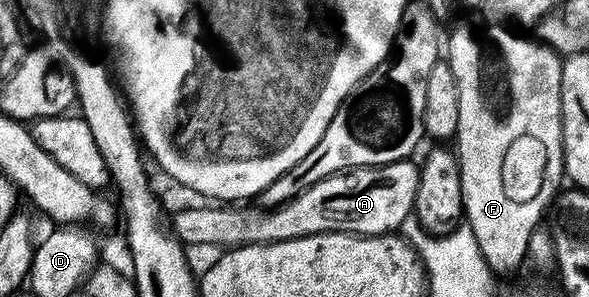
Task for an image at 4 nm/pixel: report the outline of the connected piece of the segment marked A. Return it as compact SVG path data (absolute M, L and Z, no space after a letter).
M405 160L402 162L391 162L390 164L382 164L381 166L353 166L350 170L341 170L338 174L331 174L326 176L322 180L318 180L313 186L308 186L307 189L302 191L298 196L290 199L288 202L283 202L276 207L259 208L252 206L254 204L242 204L240 208L203 208L203 206L197 206L195 208L184 209L173 213L172 220L172 232L173 235L185 245L190 244L226 244L225 246L237 246L237 245L256 245L258 243L266 242L279 242L286 239L294 239L310 234L326 234L329 232L347 232L349 234L387 234L389 232L399 231L402 220L406 220L410 217L410 213L416 204L416 189L418 188L418 180L420 179L420 167L415 161Z

